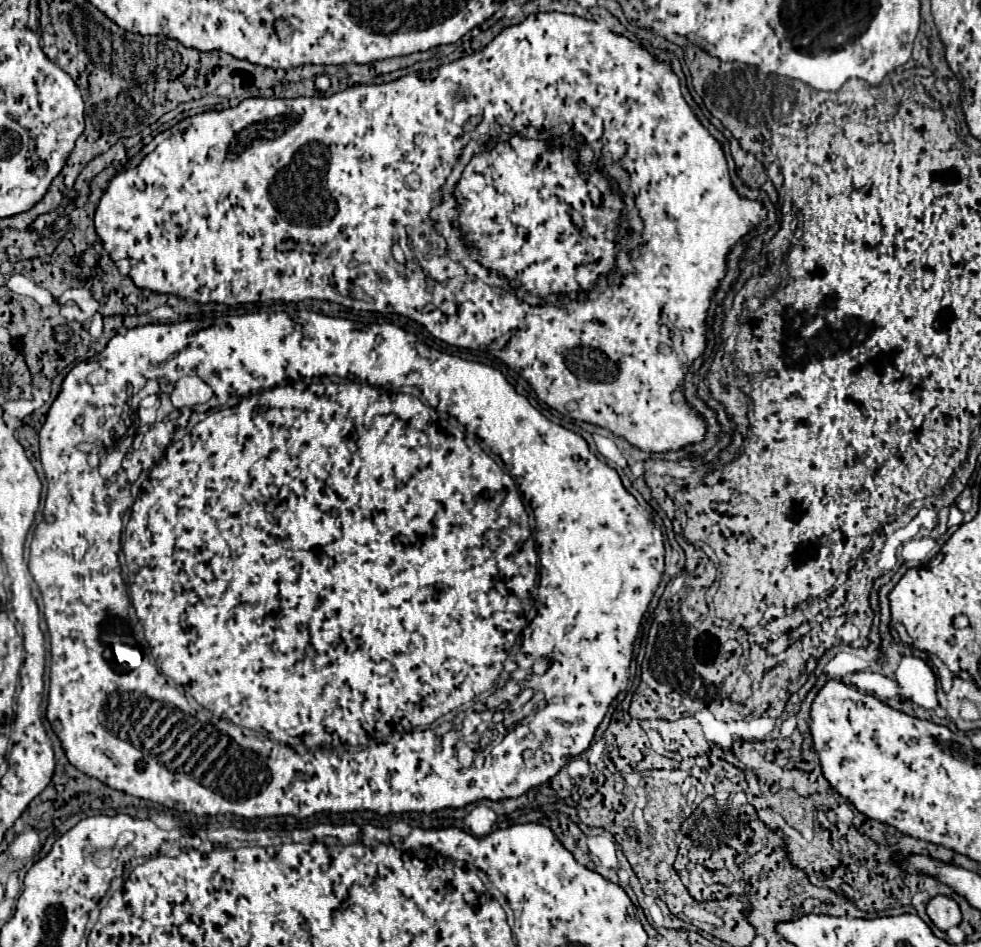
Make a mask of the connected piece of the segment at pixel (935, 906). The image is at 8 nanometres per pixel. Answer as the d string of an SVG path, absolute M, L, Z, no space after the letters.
M937 895L929 901L927 905L927 915L931 917L931 921L941 929L941 931L947 931L949 927L953 925L959 925L961 923L961 911L959 911L959 905L945 897L945 895Z

